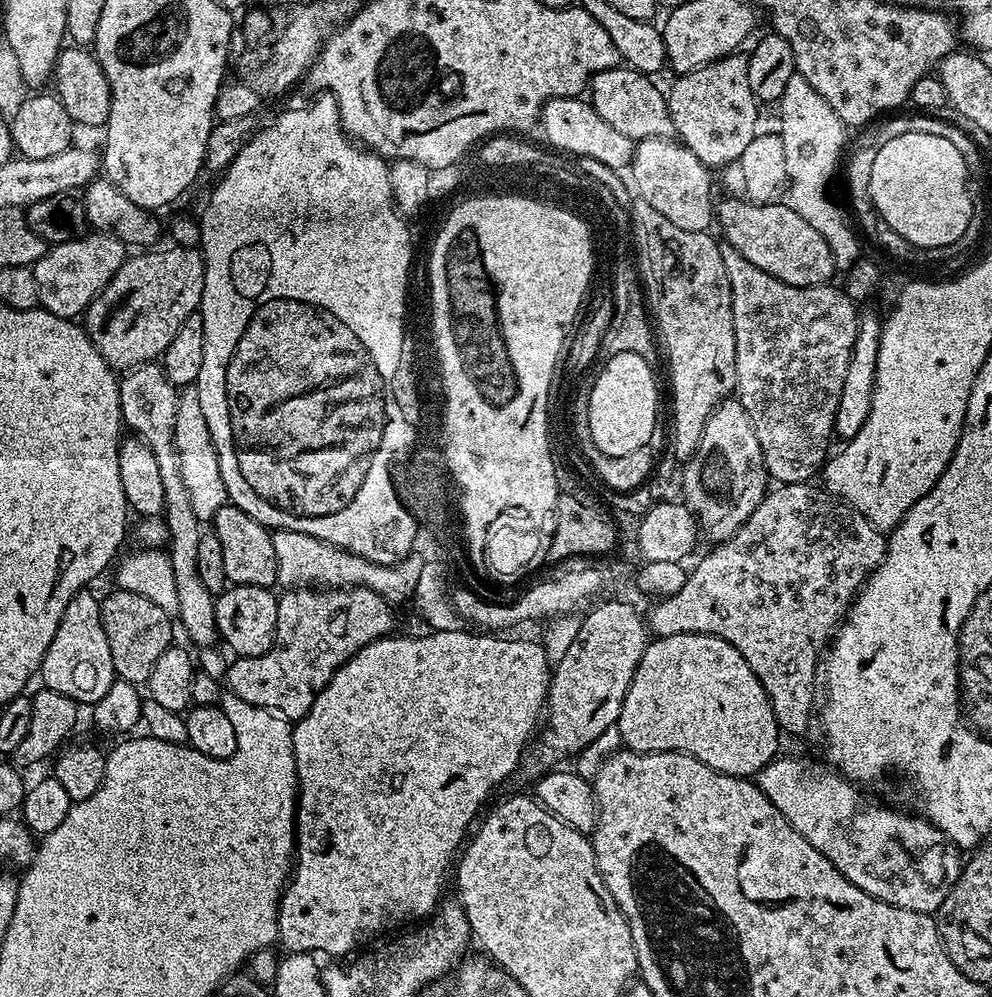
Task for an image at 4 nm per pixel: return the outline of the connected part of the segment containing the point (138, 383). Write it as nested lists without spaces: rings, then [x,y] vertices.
[[[159,363],[143,364],[133,368],[120,380],[120,418],[133,428],[135,435],[144,440],[158,458],[162,474],[162,488],[166,491],[164,516],[169,528],[168,553],[174,569],[178,595],[177,619],[187,636],[199,647],[209,647],[218,638],[216,629],[215,597],[198,578],[199,539],[203,532],[201,521],[194,514],[189,490],[180,473],[180,453],[176,451],[176,419],[180,413],[177,385],[170,382]]]

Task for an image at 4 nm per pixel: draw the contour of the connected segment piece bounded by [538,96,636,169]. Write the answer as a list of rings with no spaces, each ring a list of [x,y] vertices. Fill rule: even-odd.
[[[567,96],[548,101],[538,124],[539,127],[544,127],[544,136],[553,144],[553,149],[564,154],[569,152],[572,156],[589,156],[604,168],[627,169],[636,152],[634,141],[626,138],[626,134],[614,130],[614,126],[610,126],[610,122],[606,122],[602,114],[595,112],[591,103],[584,98]]]

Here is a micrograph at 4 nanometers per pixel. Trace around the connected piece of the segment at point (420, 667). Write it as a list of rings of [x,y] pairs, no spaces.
[[[476,630],[429,631],[428,636],[396,635],[389,634],[357,650],[333,674],[328,685],[316,695],[314,706],[310,706],[310,710],[303,718],[295,721],[292,745],[298,781],[299,807],[296,810],[298,859],[294,864],[294,875],[282,893],[284,901],[280,904],[283,920],[280,925],[280,940],[288,947],[289,953],[311,953],[315,950],[317,953],[333,952],[336,955],[333,957],[340,958],[343,957],[340,956],[343,952],[348,952],[355,946],[356,936],[360,940],[368,940],[379,932],[391,933],[396,930],[391,928],[396,928],[407,920],[420,922],[431,917],[441,903],[440,895],[444,892],[444,879],[447,876],[449,879],[450,865],[457,859],[474,821],[481,815],[480,807],[491,798],[492,791],[503,780],[511,778],[515,768],[517,771],[521,767],[525,751],[541,723],[542,713],[548,703],[548,684],[552,680],[552,668],[543,644],[535,639],[507,640],[504,637],[507,635],[504,634],[481,634]]]

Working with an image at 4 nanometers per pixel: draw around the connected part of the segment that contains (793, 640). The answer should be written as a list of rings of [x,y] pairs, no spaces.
[[[815,483],[806,484],[781,484],[773,487],[765,495],[764,501],[750,514],[750,518],[729,540],[719,541],[715,545],[713,552],[708,552],[700,560],[700,565],[696,569],[688,572],[686,582],[678,594],[657,599],[656,604],[649,612],[646,612],[646,623],[653,637],[673,636],[674,634],[706,634],[707,636],[717,636],[734,646],[742,658],[754,670],[758,682],[766,690],[766,694],[772,703],[774,718],[780,724],[781,733],[792,736],[800,736],[808,728],[808,723],[812,720],[812,703],[818,700],[818,669],[822,664],[822,653],[827,649],[831,639],[836,635],[837,628],[840,627],[840,621],[848,615],[848,609],[852,607],[852,601],[856,598],[856,593],[864,587],[873,570],[884,561],[886,555],[886,536],[880,529],[869,522],[866,517],[856,508],[851,508],[849,504],[844,503],[838,496]]]

